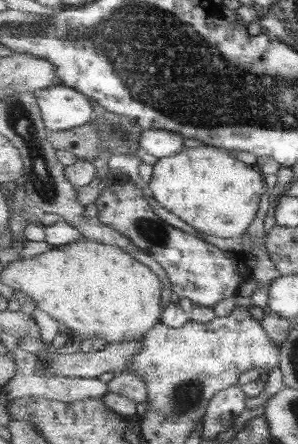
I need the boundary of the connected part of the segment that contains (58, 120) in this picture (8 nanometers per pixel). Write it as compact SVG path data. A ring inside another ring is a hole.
M65 84L53 85L39 93L48 130L71 130L89 125L95 116L93 98Z

